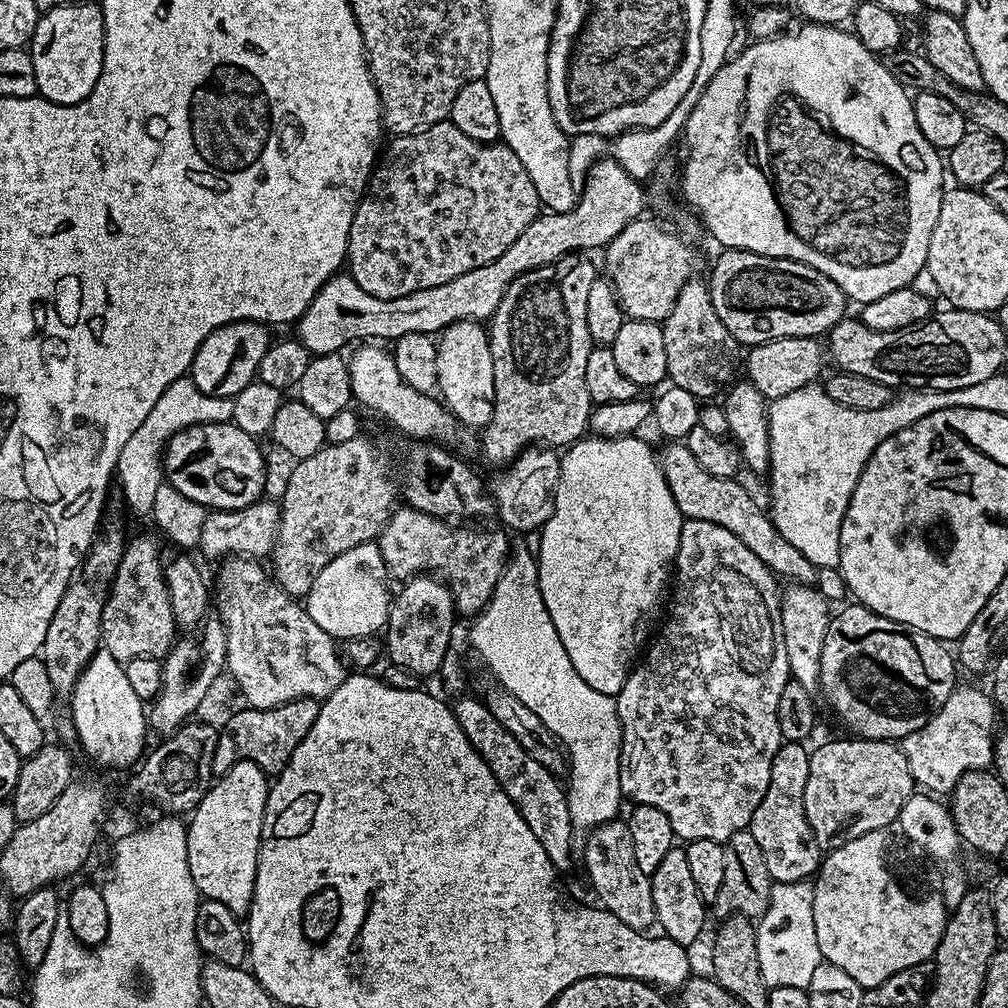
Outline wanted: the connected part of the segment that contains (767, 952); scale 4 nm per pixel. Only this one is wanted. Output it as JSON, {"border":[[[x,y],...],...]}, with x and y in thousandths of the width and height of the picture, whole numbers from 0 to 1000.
{"border":[[[802,873],[767,876],[764,899],[749,914],[752,953],[763,980],[788,978],[802,981],[808,961],[815,955],[812,926],[808,923],[808,883]]]}

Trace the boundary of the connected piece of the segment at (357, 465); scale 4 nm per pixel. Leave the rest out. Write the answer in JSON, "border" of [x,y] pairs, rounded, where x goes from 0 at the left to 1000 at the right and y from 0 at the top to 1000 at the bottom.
{"border":[[[361,431],[352,433],[351,435],[347,435],[347,438],[335,438],[334,440],[322,439],[321,443],[315,446],[315,450],[308,450],[308,454],[300,454],[289,461],[291,464],[290,469],[286,472],[286,481],[282,484],[282,496],[279,495],[277,497],[280,527],[275,532],[274,539],[268,549],[268,557],[270,556],[268,567],[274,578],[291,593],[305,592],[306,587],[312,581],[312,573],[315,573],[315,569],[319,569],[319,565],[323,565],[323,562],[327,562],[327,558],[331,558],[331,554],[335,554],[335,550],[343,550],[343,546],[347,546],[351,542],[372,537],[394,503],[395,497],[393,497],[393,492],[395,496],[395,480],[394,477],[393,480],[389,477],[389,472],[385,469],[385,456],[373,445],[372,438],[364,437],[363,433]]]}

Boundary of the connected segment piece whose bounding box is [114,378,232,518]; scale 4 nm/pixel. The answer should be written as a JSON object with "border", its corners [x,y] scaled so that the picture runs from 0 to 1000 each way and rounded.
{"border":[[[180,375],[169,379],[169,383],[161,385],[161,395],[153,399],[149,411],[141,418],[141,423],[129,431],[125,442],[121,442],[121,450],[117,450],[114,475],[119,476],[121,494],[126,507],[135,512],[150,513],[153,506],[153,492],[165,473],[161,463],[163,441],[173,431],[185,427],[193,421],[225,421],[230,416],[230,398],[220,393],[200,391],[196,383],[188,375]]]}

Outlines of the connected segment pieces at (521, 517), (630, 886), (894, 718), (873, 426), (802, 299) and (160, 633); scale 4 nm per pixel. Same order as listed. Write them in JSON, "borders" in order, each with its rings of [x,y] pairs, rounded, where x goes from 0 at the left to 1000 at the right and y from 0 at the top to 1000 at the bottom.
{"borders":[[[[525,442],[497,467],[501,468],[493,474],[492,481],[487,481],[486,487],[494,505],[494,516],[501,520],[497,520],[501,525],[531,529],[539,524],[548,509],[552,480],[556,477],[556,458],[557,453],[547,443]]],[[[612,812],[594,817],[582,826],[583,834],[579,837],[579,861],[583,864],[583,873],[591,884],[594,896],[609,911],[617,911],[621,919],[630,925],[646,922],[651,917],[649,887],[646,872],[633,863],[633,854],[629,851],[629,835],[625,823],[618,813]]],[[[845,597],[842,603],[837,603],[833,608],[826,610],[821,617],[819,625],[819,637],[815,637],[815,657],[813,658],[813,678],[813,686],[817,686],[817,694],[825,701],[825,706],[842,722],[842,727],[852,728],[859,734],[883,734],[886,736],[896,735],[898,730],[902,730],[907,724],[911,724],[915,720],[919,720],[919,716],[925,709],[932,704],[938,696],[938,692],[942,692],[945,683],[949,682],[948,667],[950,668],[950,659],[944,651],[939,647],[938,640],[934,636],[927,634],[923,629],[907,625],[898,619],[887,617],[878,611],[872,611],[870,607],[864,607],[862,603],[858,603],[852,597]]],[[[803,383],[796,387],[788,387],[788,391],[780,391],[780,395],[772,395],[765,398],[761,402],[762,406],[762,434],[764,435],[764,473],[766,472],[766,504],[764,503],[764,511],[766,519],[769,520],[772,530],[776,530],[776,534],[780,534],[780,538],[784,538],[784,542],[788,542],[792,546],[796,546],[796,550],[800,555],[813,565],[815,563],[832,563],[833,563],[833,527],[835,526],[835,514],[841,511],[841,499],[847,490],[847,482],[851,482],[851,474],[855,470],[855,466],[859,462],[859,458],[867,450],[867,446],[880,433],[885,433],[891,427],[895,427],[899,423],[903,423],[907,419],[911,419],[915,415],[919,415],[919,411],[928,409],[934,404],[934,390],[915,385],[902,385],[886,392],[883,400],[875,403],[871,407],[843,407],[843,403],[831,403],[831,399],[827,399],[827,395],[823,395],[813,383]]],[[[723,246],[713,252],[715,254],[711,256],[710,263],[706,266],[706,275],[701,275],[700,281],[708,308],[712,308],[712,315],[716,315],[716,323],[724,327],[731,342],[745,343],[764,339],[768,335],[785,333],[813,335],[824,329],[831,318],[838,316],[838,292],[826,278],[819,276],[819,272],[791,258],[769,258],[767,254],[757,254],[731,246]]],[[[139,534],[124,543],[121,558],[107,584],[99,622],[102,646],[108,647],[115,655],[159,655],[166,651],[171,640],[175,638],[177,624],[171,608],[167,578],[163,575],[164,563],[164,557],[159,557],[159,544],[153,537]]]]}

